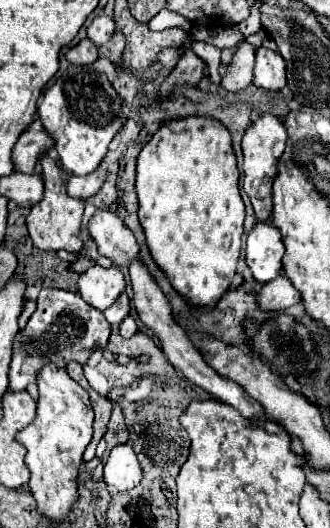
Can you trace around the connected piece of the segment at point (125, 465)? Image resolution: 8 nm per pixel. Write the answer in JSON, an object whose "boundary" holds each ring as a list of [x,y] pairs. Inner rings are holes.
{"boundary":[[[117,444],[105,464],[105,482],[111,490],[131,490],[141,482],[141,466],[131,444]]]}

